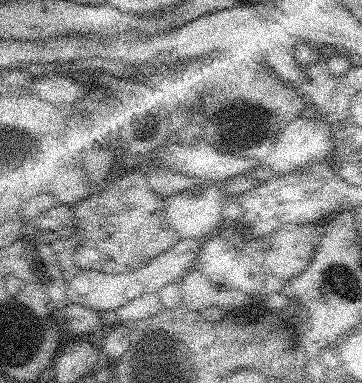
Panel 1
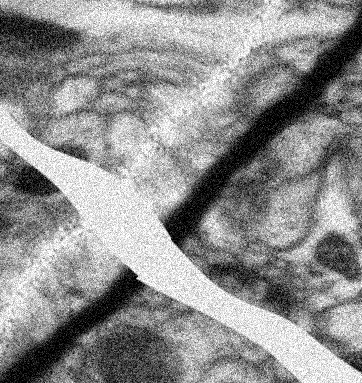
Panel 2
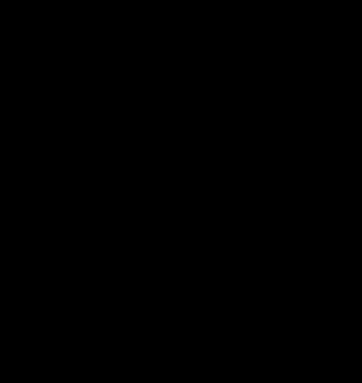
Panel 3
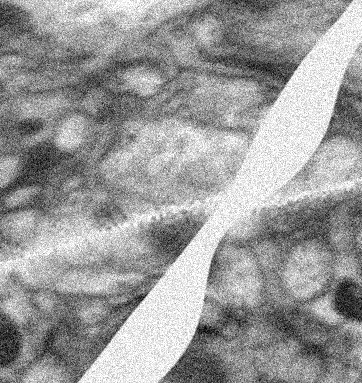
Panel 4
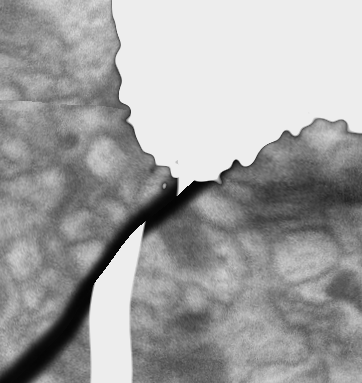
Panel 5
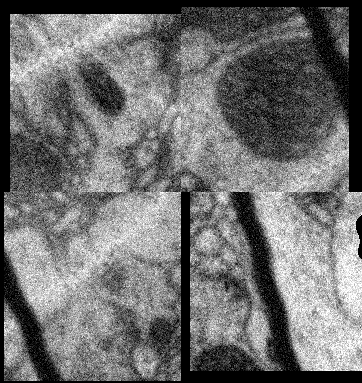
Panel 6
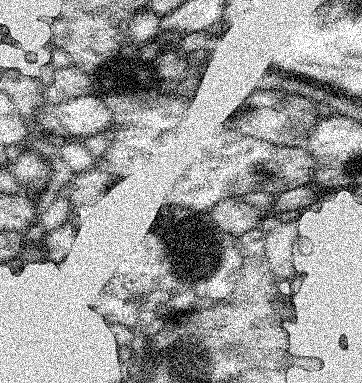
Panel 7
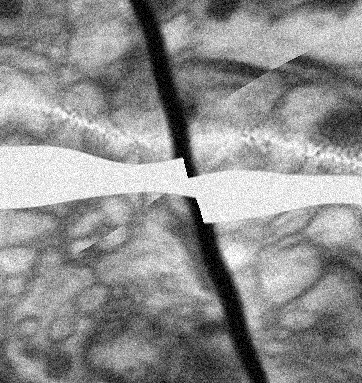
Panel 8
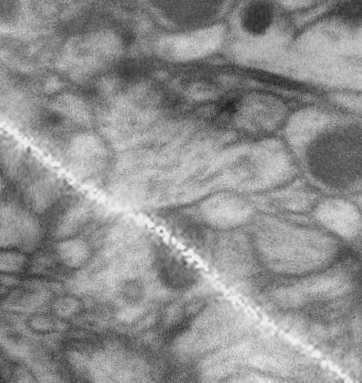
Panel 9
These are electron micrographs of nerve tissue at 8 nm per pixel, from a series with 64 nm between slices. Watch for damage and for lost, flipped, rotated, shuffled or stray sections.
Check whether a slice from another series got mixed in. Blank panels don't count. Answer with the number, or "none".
6

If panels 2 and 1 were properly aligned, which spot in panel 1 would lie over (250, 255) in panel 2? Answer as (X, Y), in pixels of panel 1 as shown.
(263, 286)

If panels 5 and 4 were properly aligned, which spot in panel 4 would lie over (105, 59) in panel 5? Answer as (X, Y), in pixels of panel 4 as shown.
(99, 52)

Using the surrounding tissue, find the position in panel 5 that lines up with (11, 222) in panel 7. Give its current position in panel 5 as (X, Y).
(29, 232)

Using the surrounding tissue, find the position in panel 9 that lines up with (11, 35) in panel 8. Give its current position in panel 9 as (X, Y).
(5, 35)

